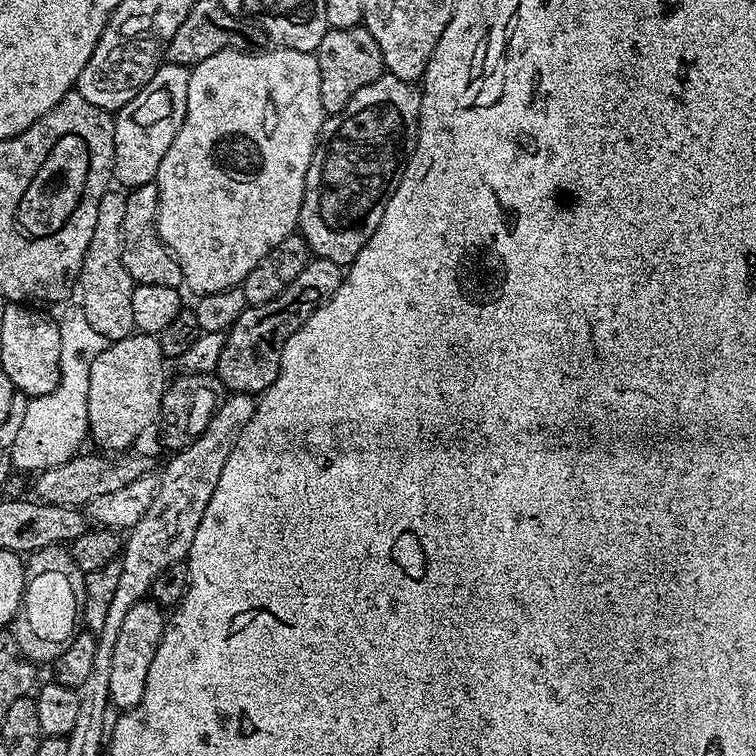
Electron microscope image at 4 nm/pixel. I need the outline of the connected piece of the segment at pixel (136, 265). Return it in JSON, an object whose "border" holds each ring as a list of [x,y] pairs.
{"border":[[[155,183],[143,184],[127,193],[126,214],[122,218],[122,234],[120,235],[120,239],[124,241],[122,266],[126,266],[130,278],[136,284],[180,288],[184,284],[182,266],[168,251],[166,245],[160,241],[160,235],[156,229],[157,214],[158,190]]]}

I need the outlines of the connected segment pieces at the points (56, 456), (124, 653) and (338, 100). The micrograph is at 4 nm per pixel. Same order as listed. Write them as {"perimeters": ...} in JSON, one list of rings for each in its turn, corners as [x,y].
{"perimeters":[[[[72,306],[64,312],[64,317],[59,317],[60,337],[62,338],[62,350],[60,351],[60,381],[50,394],[45,396],[33,396],[26,406],[26,418],[22,418],[22,426],[18,430],[18,438],[14,438],[12,447],[12,466],[13,469],[31,474],[39,474],[45,468],[53,468],[62,462],[66,462],[72,456],[81,451],[80,443],[88,436],[88,387],[94,379],[92,368],[97,367],[96,359],[98,354],[106,346],[105,338],[90,326],[86,319],[86,314],[79,306]]],[[[145,598],[130,606],[126,622],[122,622],[122,634],[118,634],[118,642],[114,645],[112,655],[108,698],[113,709],[127,710],[142,702],[142,694],[146,690],[146,674],[150,674],[150,662],[154,662],[154,654],[164,636],[165,623],[165,609],[155,599]]],[[[329,28],[328,33],[322,38],[322,42],[316,47],[316,61],[322,78],[322,106],[325,113],[340,112],[362,90],[362,86],[370,86],[379,76],[385,75],[382,50],[378,50],[378,42],[368,33],[368,29],[347,28],[338,30]]]]}

